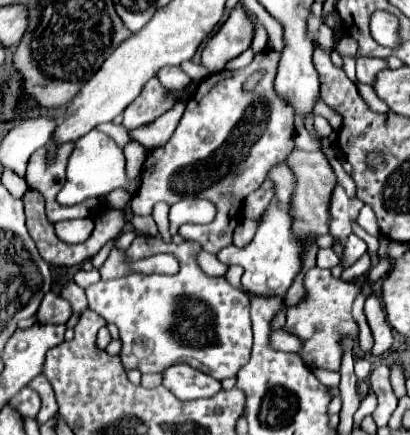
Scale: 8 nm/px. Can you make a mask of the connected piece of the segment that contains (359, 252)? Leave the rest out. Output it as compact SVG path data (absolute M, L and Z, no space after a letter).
M350 235L344 243L344 257L342 257L342 267L350 267L356 259L360 259L366 253L366 243L358 235Z

